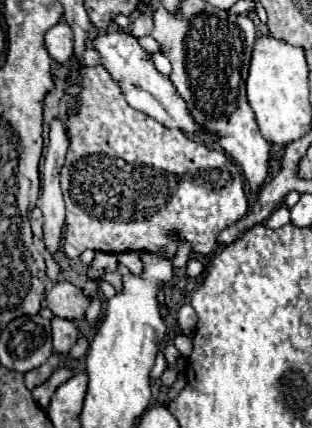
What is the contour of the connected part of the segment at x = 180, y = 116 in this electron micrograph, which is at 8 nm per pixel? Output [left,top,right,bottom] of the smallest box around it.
[93,32,199,132]

